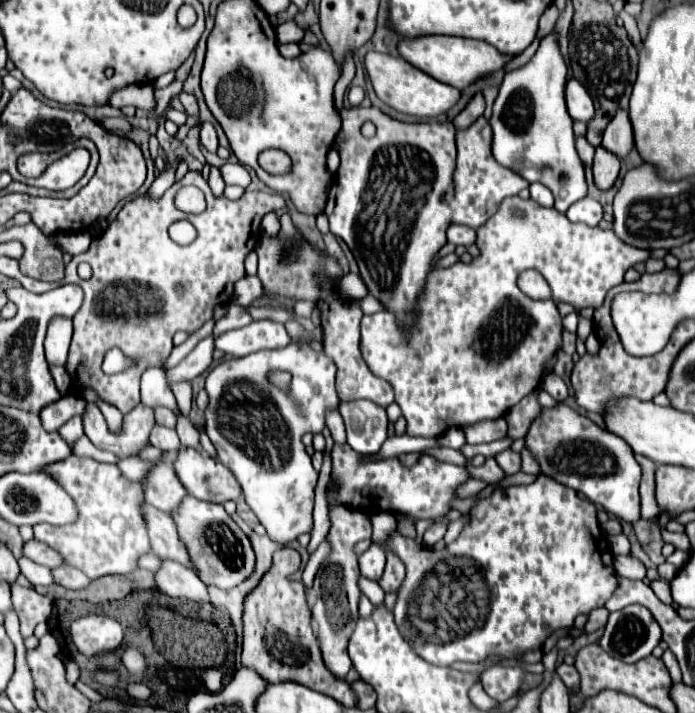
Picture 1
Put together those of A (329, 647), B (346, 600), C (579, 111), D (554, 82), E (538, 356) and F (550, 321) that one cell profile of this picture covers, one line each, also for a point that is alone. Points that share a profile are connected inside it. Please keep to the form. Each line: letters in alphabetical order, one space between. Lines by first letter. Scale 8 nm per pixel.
A B
C
D
E F

